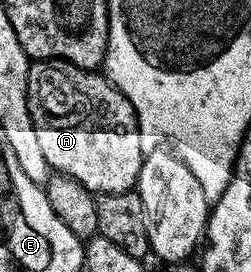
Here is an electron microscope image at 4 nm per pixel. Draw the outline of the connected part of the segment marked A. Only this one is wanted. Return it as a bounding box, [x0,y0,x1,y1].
[29,61,143,196]

